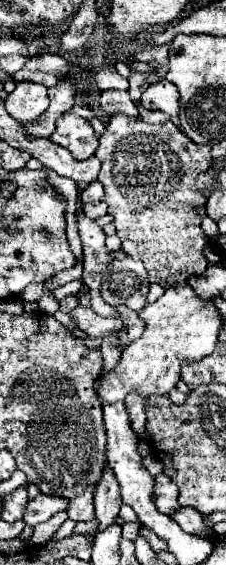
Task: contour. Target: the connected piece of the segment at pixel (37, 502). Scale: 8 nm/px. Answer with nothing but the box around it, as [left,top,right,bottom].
[24,495,68,525]

